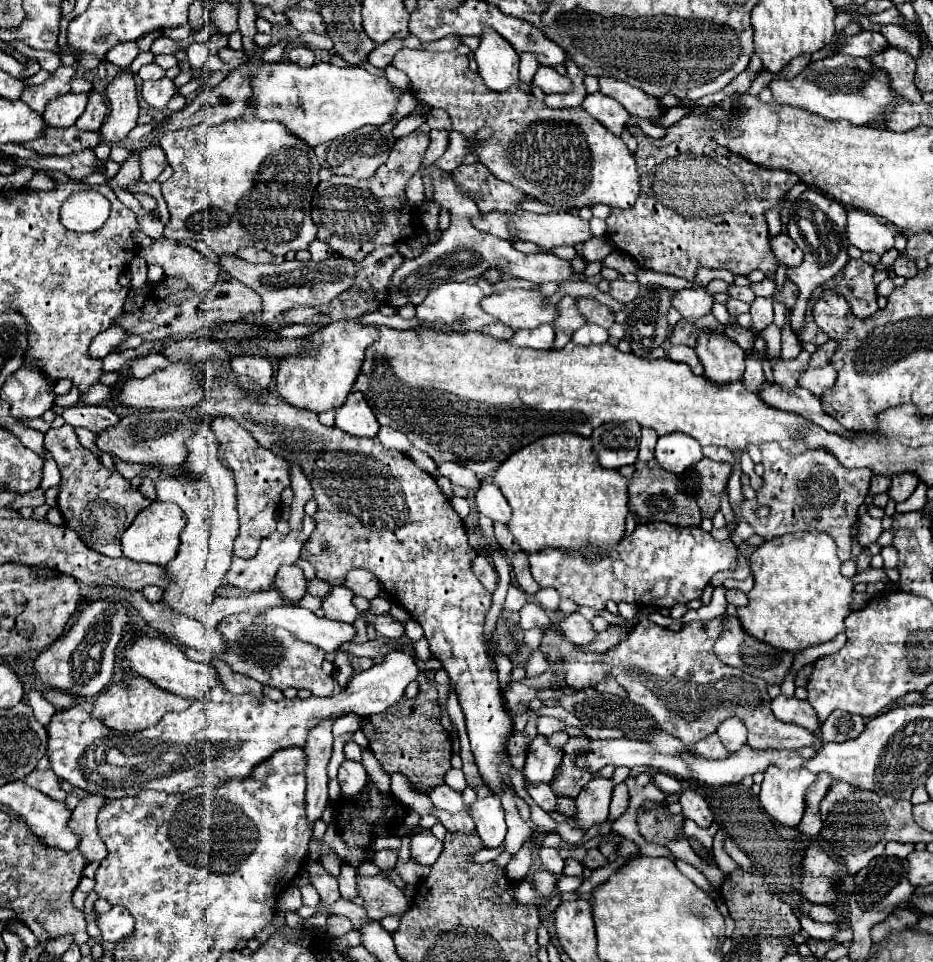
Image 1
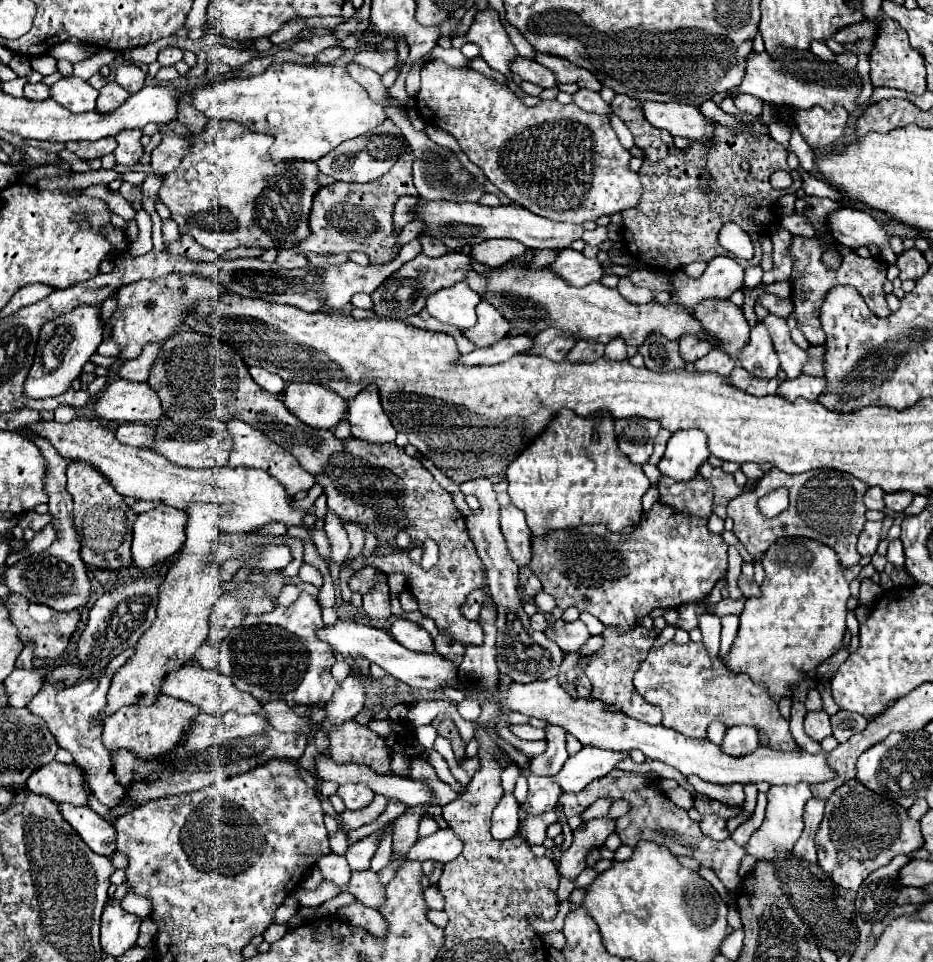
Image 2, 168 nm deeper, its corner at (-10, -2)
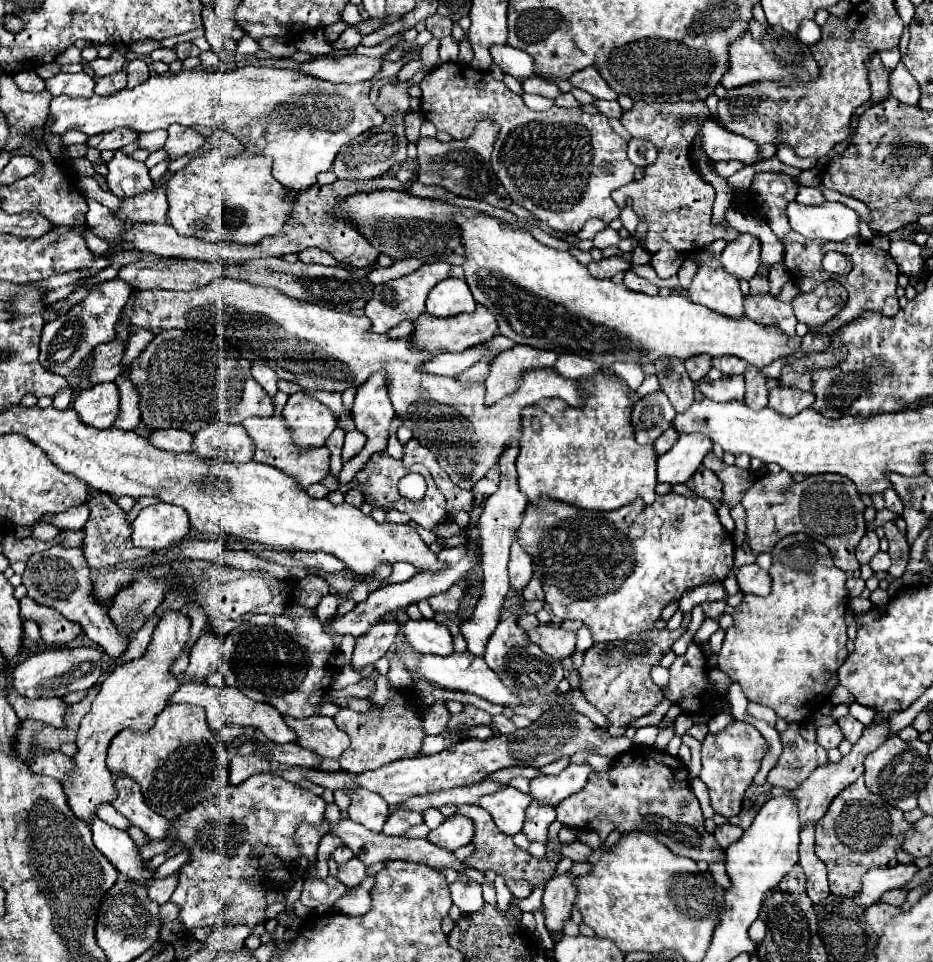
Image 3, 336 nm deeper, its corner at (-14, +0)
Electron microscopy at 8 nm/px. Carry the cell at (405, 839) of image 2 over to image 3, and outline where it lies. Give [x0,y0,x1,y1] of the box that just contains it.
[231,710,633,805]

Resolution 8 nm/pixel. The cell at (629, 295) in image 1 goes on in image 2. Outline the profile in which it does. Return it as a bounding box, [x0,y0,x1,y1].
[617,278,655,304]

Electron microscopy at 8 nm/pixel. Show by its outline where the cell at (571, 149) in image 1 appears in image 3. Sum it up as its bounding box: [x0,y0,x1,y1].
[419,62,635,234]

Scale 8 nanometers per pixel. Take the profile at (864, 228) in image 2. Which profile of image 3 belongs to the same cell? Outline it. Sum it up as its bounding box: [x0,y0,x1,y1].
[787,202,859,242]

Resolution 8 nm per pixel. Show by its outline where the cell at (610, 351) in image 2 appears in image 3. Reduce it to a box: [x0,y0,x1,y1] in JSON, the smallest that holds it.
[609,362,645,390]

